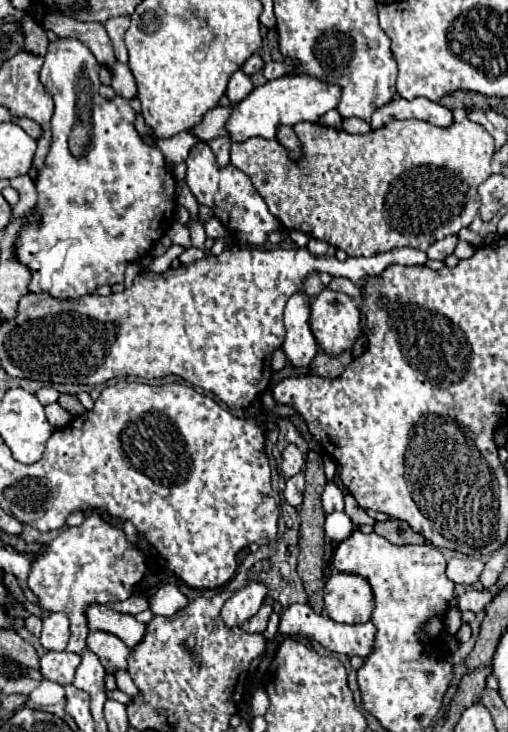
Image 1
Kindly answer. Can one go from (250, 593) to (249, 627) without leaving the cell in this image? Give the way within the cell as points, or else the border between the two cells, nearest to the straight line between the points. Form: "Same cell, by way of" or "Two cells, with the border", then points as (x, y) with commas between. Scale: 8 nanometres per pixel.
Two cells, with the border (241, 627), (250, 617), (256, 615), (260, 607), (269, 600)

